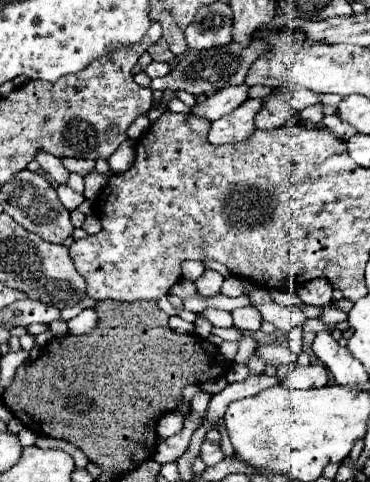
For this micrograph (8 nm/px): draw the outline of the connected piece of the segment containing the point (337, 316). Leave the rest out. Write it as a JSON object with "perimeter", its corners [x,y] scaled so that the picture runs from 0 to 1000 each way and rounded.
{"perimeter":[[[884,631],[884,635],[873,635],[873,660],[868,660],[868,668],[878,668],[878,672],[895,672],[895,676],[911,676],[916,668],[927,668],[927,664],[938,664],[938,651],[932,647],[922,647],[916,639],[905,639],[905,631]]]}

